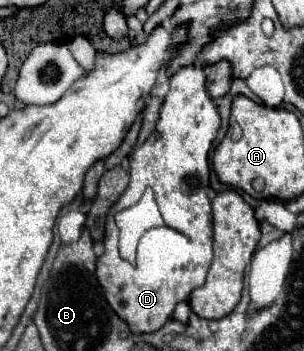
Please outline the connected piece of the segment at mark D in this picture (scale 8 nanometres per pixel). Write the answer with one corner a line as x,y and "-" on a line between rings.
181,67
173,77
171,77
171,91
165,97
161,117
157,121
155,133
149,135
149,139
137,147
129,161
131,161
131,177
125,193
119,197
119,201
113,205
111,213
117,213
123,209
123,203
135,203
133,199
139,199
143,195
145,187
151,187
155,191
155,201
157,209
165,219
167,227
155,227
149,229
149,233
143,237
137,253
137,267
133,275
131,285
123,285
117,293
111,293
109,289
109,245
105,245
105,253
97,261
97,279
105,291
105,297
113,311
129,325
133,333
153,333
161,329
173,315
173,309
177,303
187,301
191,291
201,287
205,283
209,265
213,260
213,227
211,200
207,195
209,187
209,149
217,137
217,131
221,127
221,117
217,111
217,105
213,97
207,91
207,75
203,67

